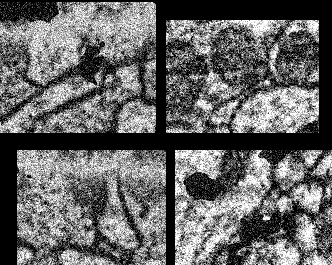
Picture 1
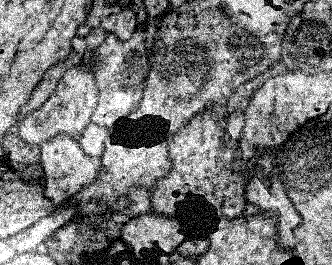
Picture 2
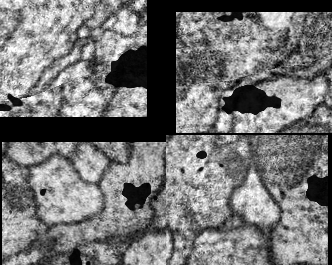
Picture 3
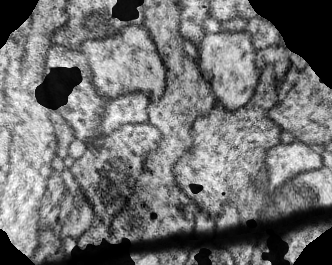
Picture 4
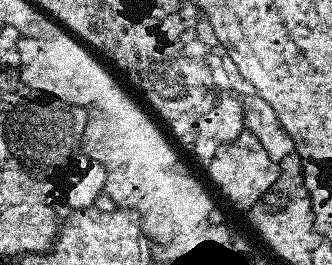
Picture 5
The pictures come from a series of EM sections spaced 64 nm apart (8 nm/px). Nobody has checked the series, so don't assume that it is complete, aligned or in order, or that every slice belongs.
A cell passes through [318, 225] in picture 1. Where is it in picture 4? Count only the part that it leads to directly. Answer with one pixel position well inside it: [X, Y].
[109, 164]

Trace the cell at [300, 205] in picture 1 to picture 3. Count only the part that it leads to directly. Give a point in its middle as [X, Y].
[124, 23]

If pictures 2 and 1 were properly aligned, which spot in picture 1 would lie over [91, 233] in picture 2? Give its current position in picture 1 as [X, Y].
[84, 113]

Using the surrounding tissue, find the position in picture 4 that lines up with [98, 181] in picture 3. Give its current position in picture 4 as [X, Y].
[150, 98]

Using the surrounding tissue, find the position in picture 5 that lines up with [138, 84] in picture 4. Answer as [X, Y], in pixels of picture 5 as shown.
[224, 175]

